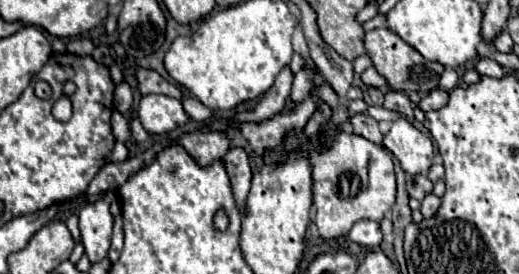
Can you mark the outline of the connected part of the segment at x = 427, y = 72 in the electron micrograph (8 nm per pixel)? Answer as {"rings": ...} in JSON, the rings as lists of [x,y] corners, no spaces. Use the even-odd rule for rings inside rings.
{"rings":[[[380,26],[380,28],[374,28],[374,30],[366,32],[364,48],[366,48],[368,56],[372,58],[376,70],[388,80],[390,88],[400,90],[400,92],[410,92],[410,90],[414,90],[414,92],[430,92],[430,90],[438,88],[438,82],[440,82],[440,76],[444,72],[444,66],[426,60],[420,52],[416,52],[412,46],[408,46],[390,28]]]}

